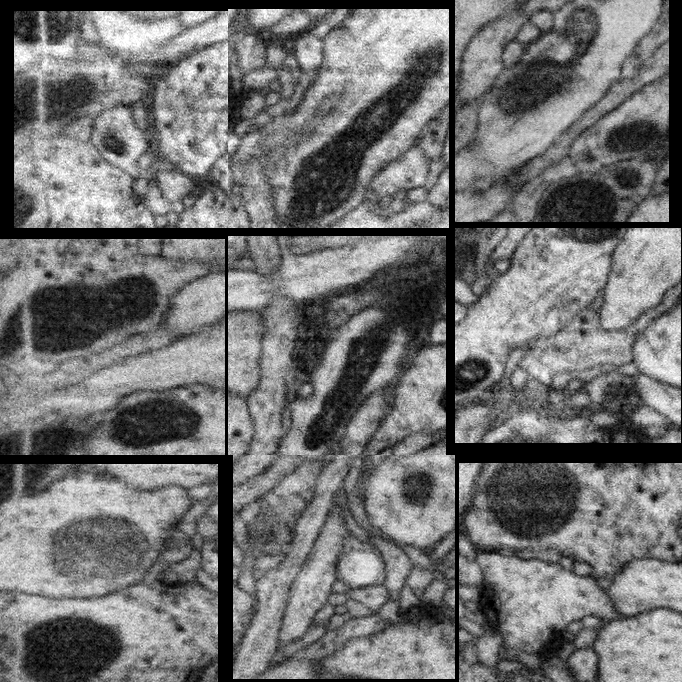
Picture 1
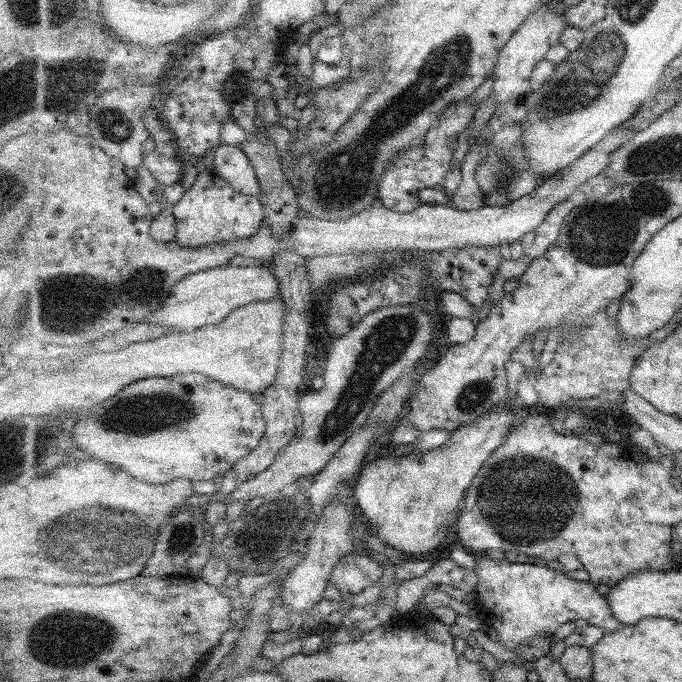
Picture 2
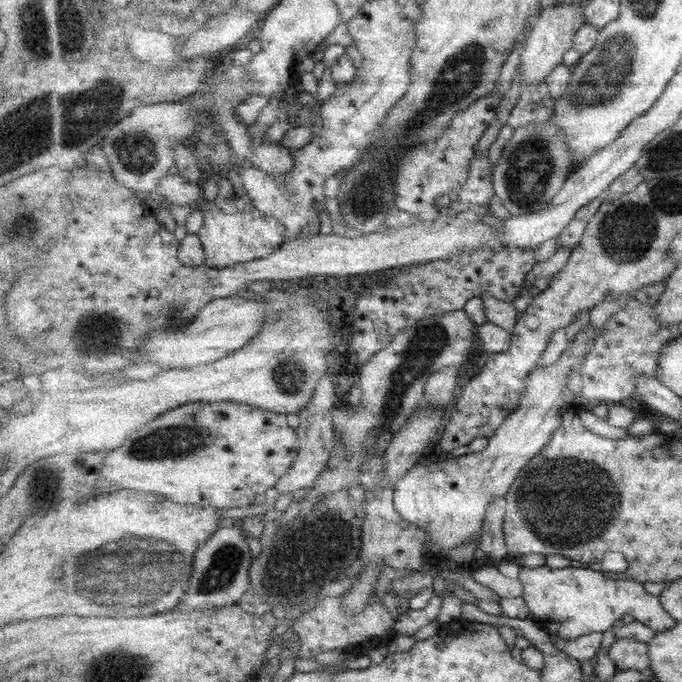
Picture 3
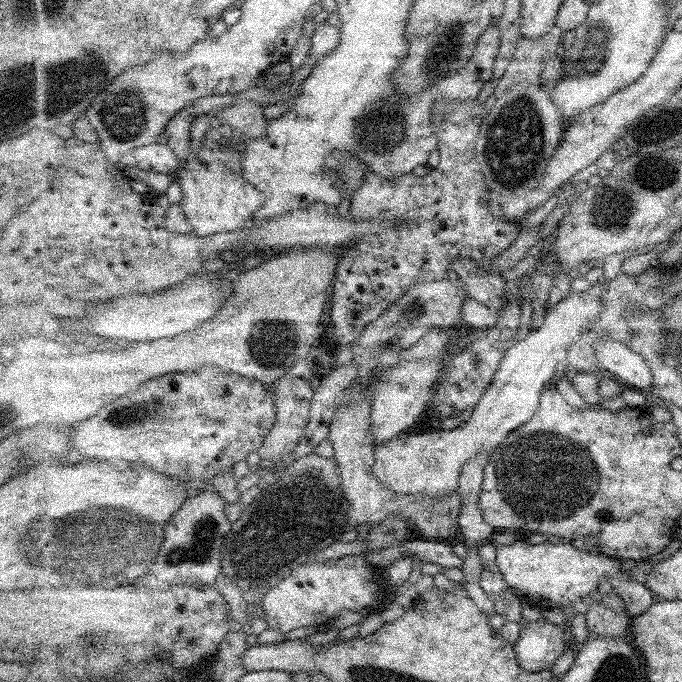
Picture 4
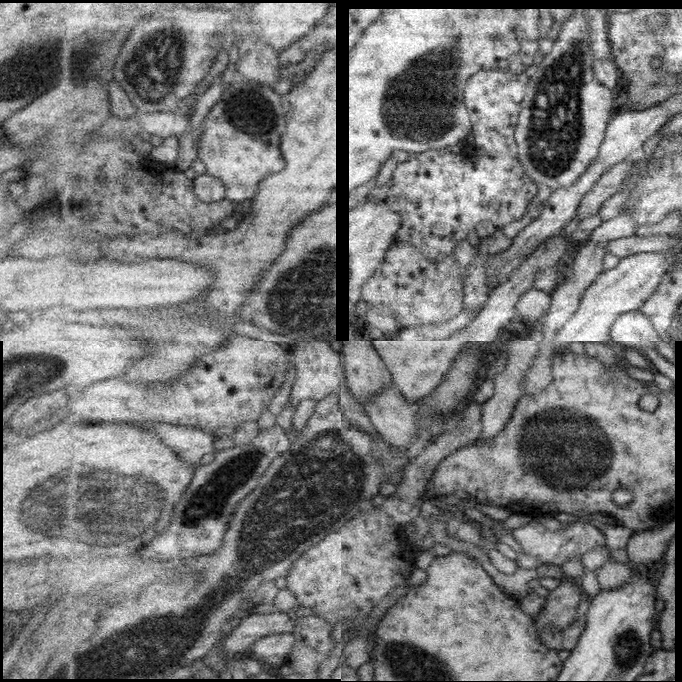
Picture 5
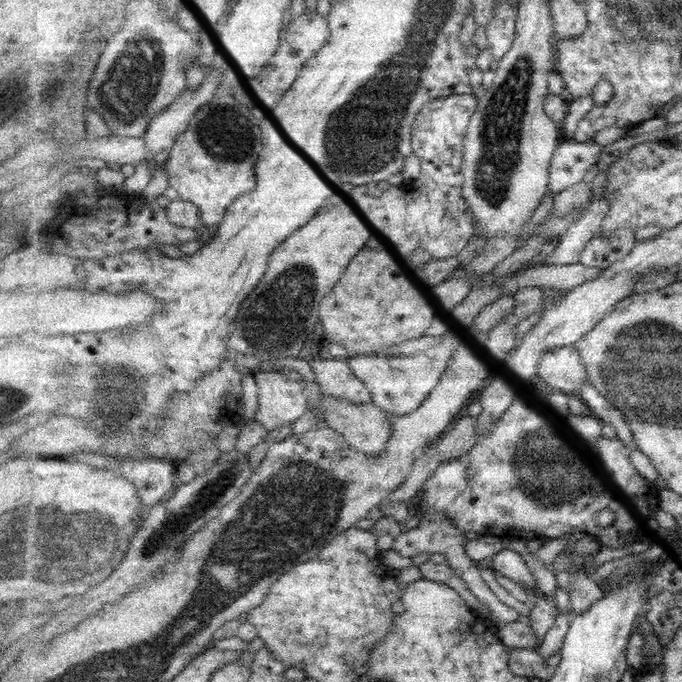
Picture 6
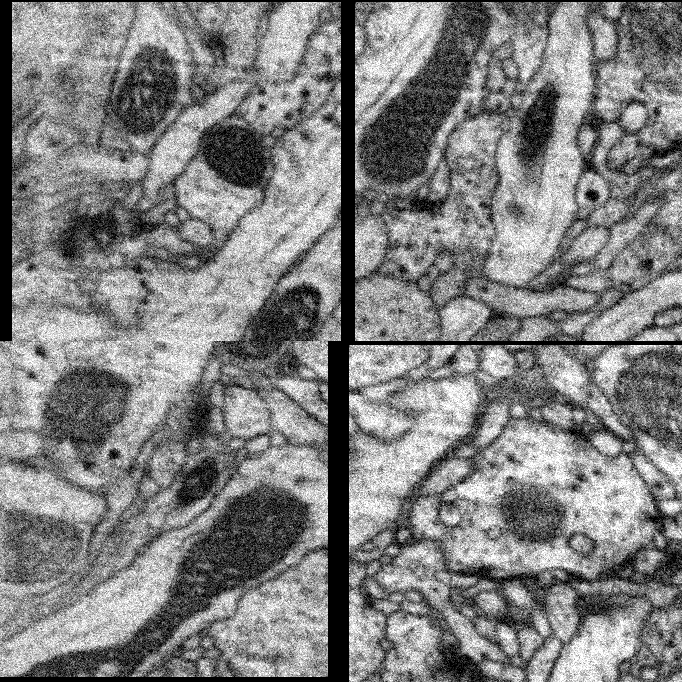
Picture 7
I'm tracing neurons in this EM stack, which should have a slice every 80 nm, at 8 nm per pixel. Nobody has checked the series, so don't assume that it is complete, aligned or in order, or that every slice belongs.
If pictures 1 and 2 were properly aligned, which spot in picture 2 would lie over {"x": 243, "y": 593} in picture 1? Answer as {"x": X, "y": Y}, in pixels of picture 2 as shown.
{"x": 234, "y": 599}

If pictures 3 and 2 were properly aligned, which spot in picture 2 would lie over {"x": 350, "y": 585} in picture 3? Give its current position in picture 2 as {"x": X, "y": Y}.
{"x": 305, "y": 568}

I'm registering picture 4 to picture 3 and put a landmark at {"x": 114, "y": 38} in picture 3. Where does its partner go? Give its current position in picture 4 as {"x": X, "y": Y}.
{"x": 100, "y": 8}

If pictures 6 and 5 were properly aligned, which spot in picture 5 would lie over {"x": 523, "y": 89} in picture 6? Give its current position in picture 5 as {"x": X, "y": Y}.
{"x": 580, "y": 59}

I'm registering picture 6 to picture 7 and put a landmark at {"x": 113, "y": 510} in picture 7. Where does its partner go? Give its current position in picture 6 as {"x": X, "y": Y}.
{"x": 143, "y": 503}

